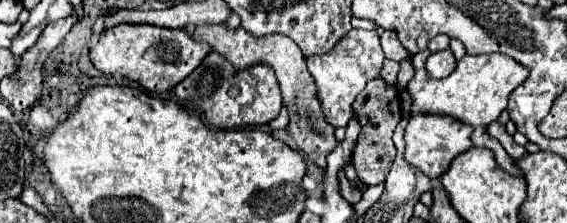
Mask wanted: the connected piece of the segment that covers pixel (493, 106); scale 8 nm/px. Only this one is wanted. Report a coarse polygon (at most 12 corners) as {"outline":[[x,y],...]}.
{"outline":[[426,49],[408,82],[412,114],[446,114],[474,128],[474,146],[524,178],[486,126],[530,70],[504,54],[464,56],[430,78]]}

